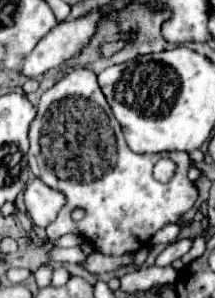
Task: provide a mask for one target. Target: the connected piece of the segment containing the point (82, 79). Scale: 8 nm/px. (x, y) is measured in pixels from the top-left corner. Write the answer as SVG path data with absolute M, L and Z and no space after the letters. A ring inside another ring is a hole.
M74 69L66 73L56 85L52 85L42 97L38 105L38 113L30 125L30 151L28 151L28 167L40 177L48 187L58 189L66 195L66 205L58 213L56 221L46 227L48 239L56 241L66 233L78 233L86 237L96 251L104 255L124 255L136 253L140 247L148 245L150 237L164 227L166 223L176 223L182 213L186 213L194 201L198 199L198 191L194 183L186 177L190 169L190 159L182 151L172 153L134 153L124 141L120 125L100 91L96 73L88 69ZM168 157L176 163L176 171L168 183L160 183L152 175L152 167L158 159ZM74 209L84 209L84 219L74 221L70 215Z

